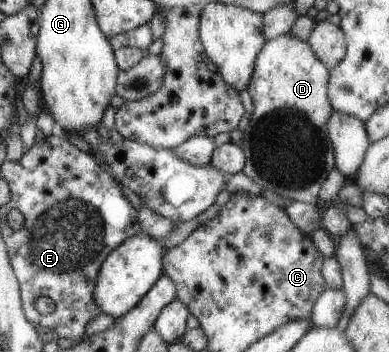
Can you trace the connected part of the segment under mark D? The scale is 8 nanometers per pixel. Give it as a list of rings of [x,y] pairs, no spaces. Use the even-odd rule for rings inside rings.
[[[289,33],[267,41],[258,53],[247,87],[255,108],[240,146],[244,153],[242,172],[263,192],[272,191],[286,200],[320,206],[321,185],[336,168],[334,149],[328,136],[328,121],[334,112],[327,93],[329,74],[330,70],[316,58],[308,43]]]

